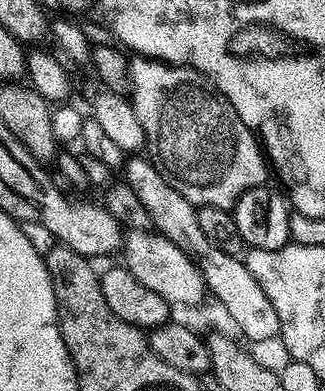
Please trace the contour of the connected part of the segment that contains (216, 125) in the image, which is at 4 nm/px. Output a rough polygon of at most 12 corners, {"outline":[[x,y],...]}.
{"outline":[[129,60],[145,154],[195,207],[267,182],[240,113],[196,69]]}

